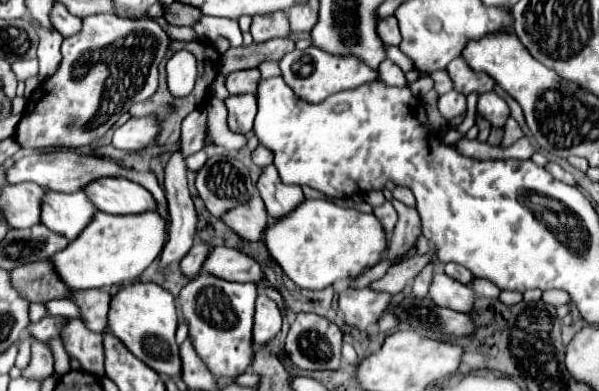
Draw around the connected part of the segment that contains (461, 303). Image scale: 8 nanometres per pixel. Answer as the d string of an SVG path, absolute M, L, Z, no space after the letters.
M437 270L437 274L433 274L431 286L429 286L429 296L439 306L453 308L453 310L465 312L465 314L473 312L475 294L473 294L471 286L465 286L465 284L445 276L443 270Z

